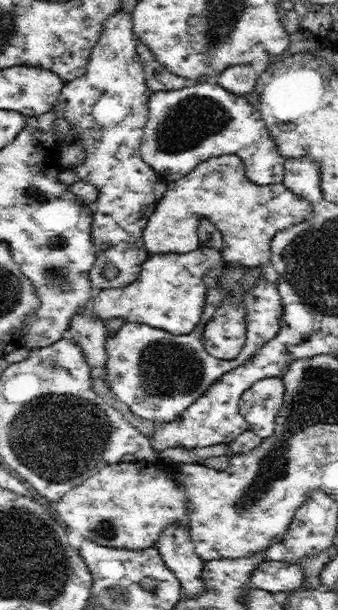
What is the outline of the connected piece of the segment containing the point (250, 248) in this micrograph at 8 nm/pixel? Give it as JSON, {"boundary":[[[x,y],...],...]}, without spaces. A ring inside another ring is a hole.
{"boundary":[[[234,153],[212,157],[198,163],[194,169],[168,184],[166,194],[157,201],[155,210],[148,216],[142,237],[145,248],[151,255],[166,253],[188,253],[200,246],[197,229],[201,220],[208,220],[223,235],[221,254],[227,265],[262,266],[271,262],[271,241],[274,235],[298,223],[310,221],[312,206],[308,199],[301,197],[282,183],[258,186],[244,175],[243,160]]]}

